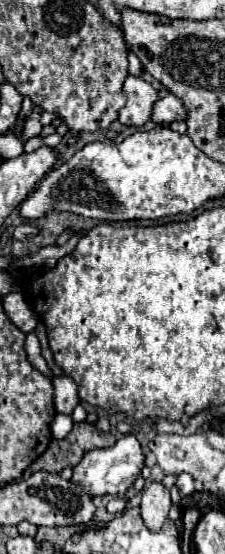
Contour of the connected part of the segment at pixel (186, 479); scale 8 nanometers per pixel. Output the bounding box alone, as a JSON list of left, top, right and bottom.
[176,474,194,496]

